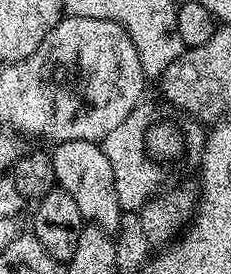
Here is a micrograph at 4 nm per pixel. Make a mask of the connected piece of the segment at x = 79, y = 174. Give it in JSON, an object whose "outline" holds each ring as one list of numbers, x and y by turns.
{"outline":[[85,139,61,141,50,150,50,154,58,188,73,195,84,222,96,225,105,233,114,234,124,210,119,207,117,187,113,183,113,167,109,167,109,159,105,159,102,144]]}

